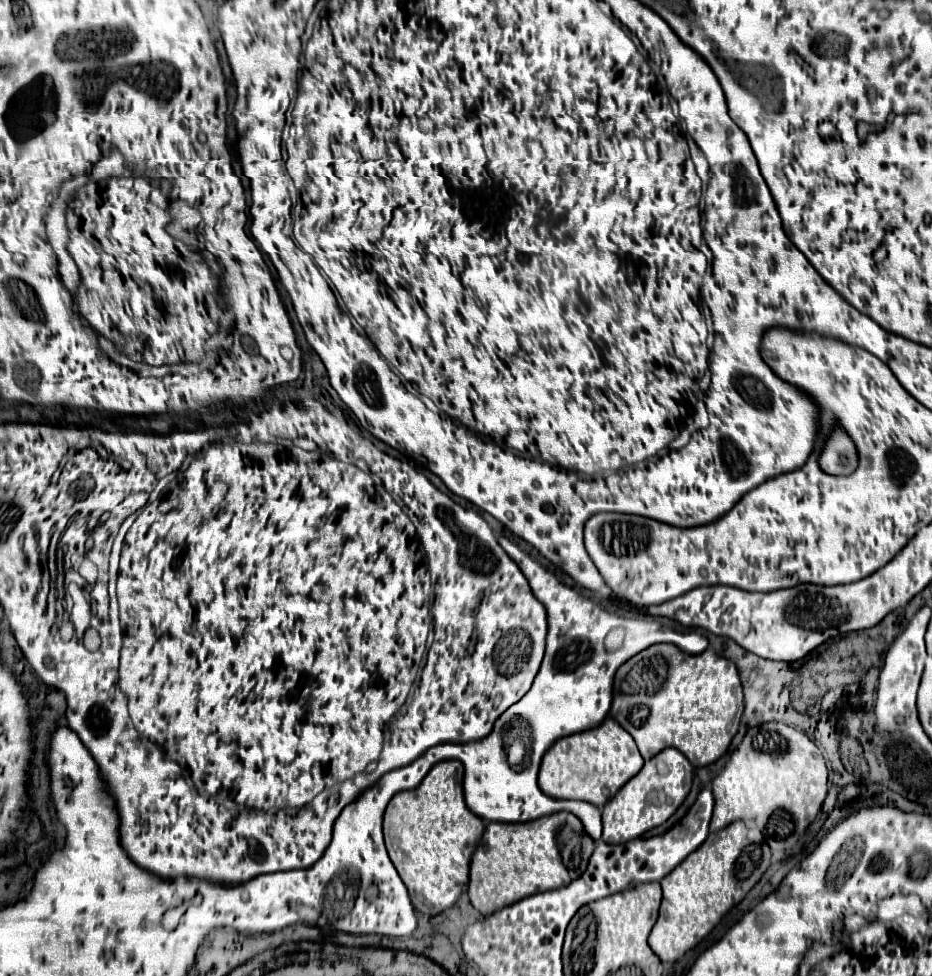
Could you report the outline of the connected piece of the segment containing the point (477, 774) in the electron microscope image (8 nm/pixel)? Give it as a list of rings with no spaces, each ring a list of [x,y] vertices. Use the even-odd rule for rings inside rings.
[[[508,544],[506,552],[514,556],[514,562],[530,582],[534,596],[544,604],[548,612],[546,656],[528,694],[512,704],[496,720],[494,730],[486,738],[468,742],[468,766],[464,772],[466,804],[476,816],[488,822],[528,822],[562,810],[574,812],[584,824],[584,832],[590,834],[594,842],[598,842],[602,836],[602,820],[598,808],[580,800],[554,800],[538,788],[536,776],[544,752],[556,740],[590,730],[608,716],[614,672],[618,670],[618,666],[622,666],[622,662],[626,662],[640,650],[646,650],[648,646],[660,642],[674,644],[688,654],[700,654],[708,648],[708,640],[698,632],[682,634],[668,630],[654,620],[636,620],[610,614],[590,598],[584,598],[580,596],[580,592],[558,582],[552,572],[534,562],[528,554],[516,550],[514,544]],[[620,626],[624,626],[624,642],[620,648],[608,650],[604,646],[604,640],[614,628]],[[512,744],[524,746],[524,756],[520,764],[510,762]]]

